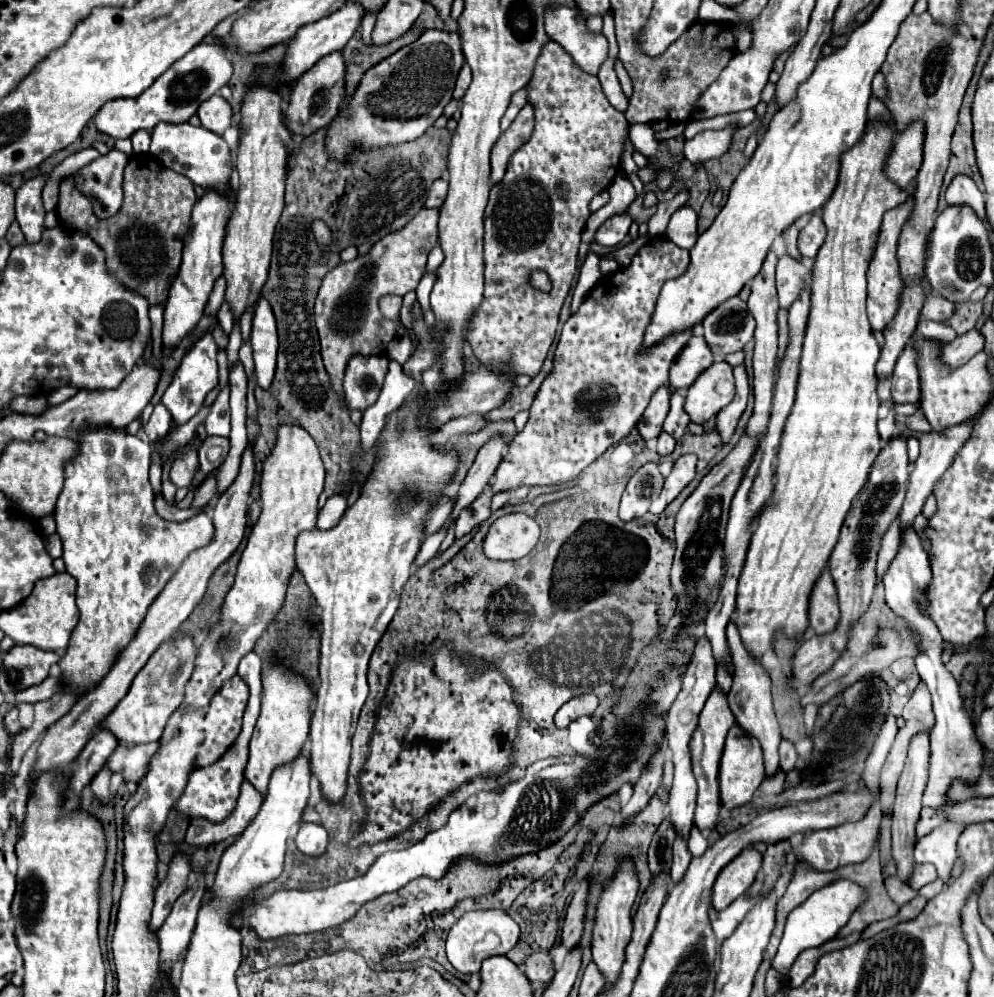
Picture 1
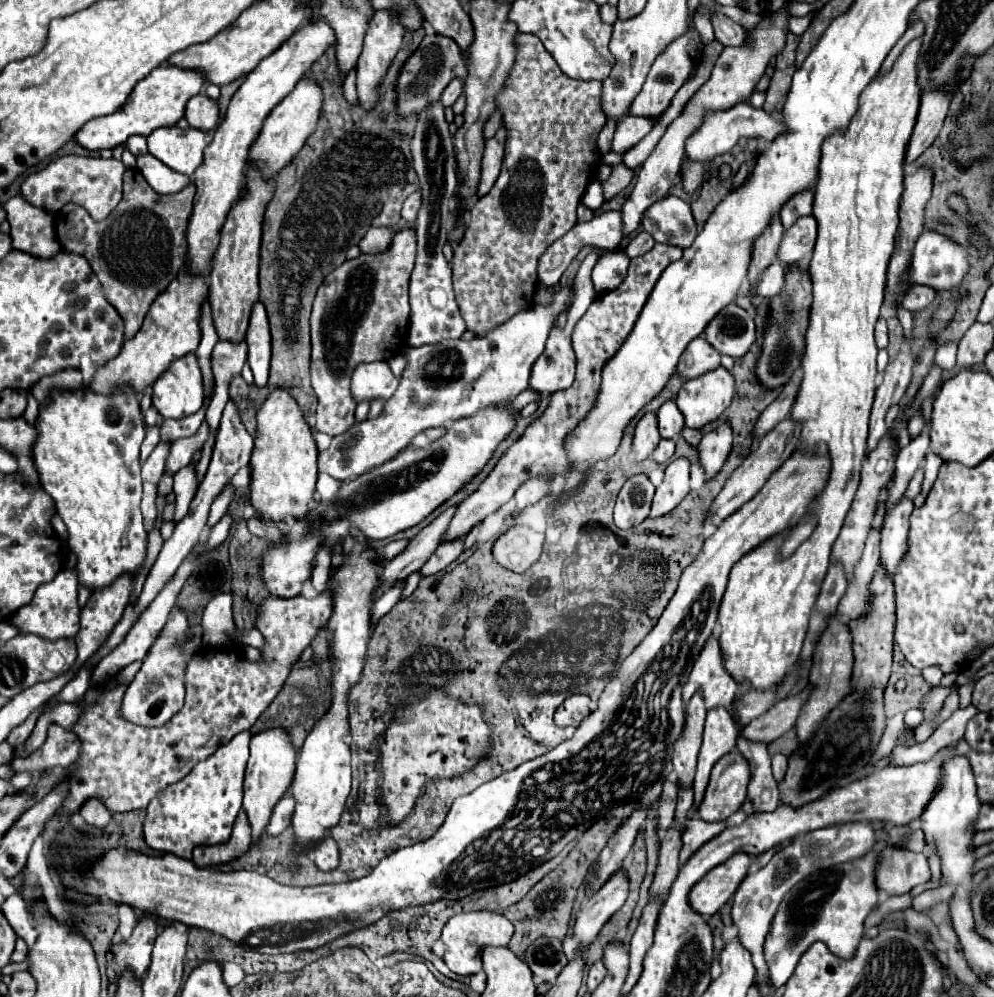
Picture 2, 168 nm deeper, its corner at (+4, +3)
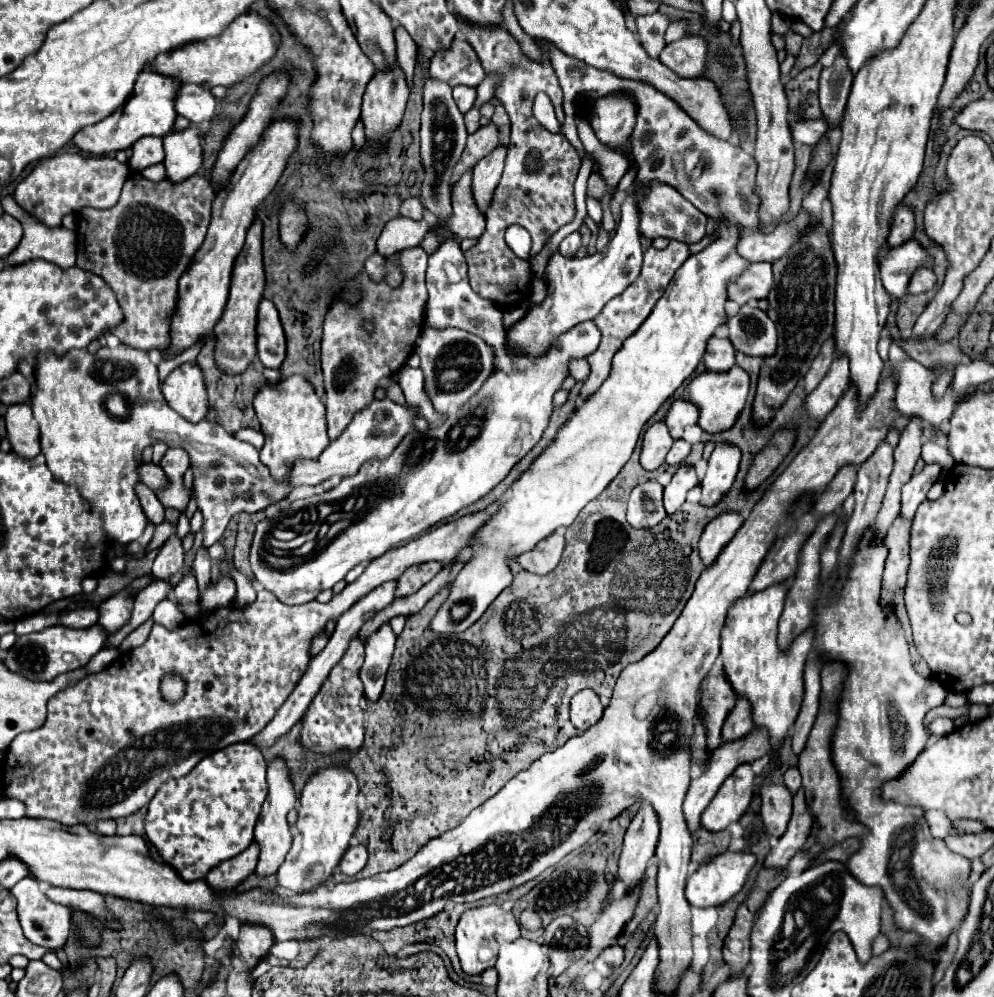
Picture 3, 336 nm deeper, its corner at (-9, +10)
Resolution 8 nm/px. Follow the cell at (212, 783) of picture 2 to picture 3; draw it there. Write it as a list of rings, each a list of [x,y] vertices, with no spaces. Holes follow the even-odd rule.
[[[232,744],[232,748],[222,748],[200,760],[188,776],[162,784],[148,804],[146,838],[182,880],[200,880],[220,862],[238,856],[254,842],[254,826],[266,796],[266,760],[260,748]]]

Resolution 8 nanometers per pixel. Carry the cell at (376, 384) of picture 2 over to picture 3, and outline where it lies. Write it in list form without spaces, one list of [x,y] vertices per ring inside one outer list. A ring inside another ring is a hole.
[[[404,366],[400,372],[400,388],[404,390],[404,396],[406,396],[406,402],[412,404],[426,420],[430,426],[434,426],[436,422],[440,422],[444,418],[442,412],[434,410],[432,406],[432,400],[428,398],[426,394],[426,388],[424,388],[424,374],[420,368],[408,368]]]

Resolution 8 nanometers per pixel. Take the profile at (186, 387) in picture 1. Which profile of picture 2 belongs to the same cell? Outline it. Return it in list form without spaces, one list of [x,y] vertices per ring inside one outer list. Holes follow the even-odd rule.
[[[187,353],[153,385],[153,405],[165,419],[183,419],[203,405],[203,375],[195,353]]]

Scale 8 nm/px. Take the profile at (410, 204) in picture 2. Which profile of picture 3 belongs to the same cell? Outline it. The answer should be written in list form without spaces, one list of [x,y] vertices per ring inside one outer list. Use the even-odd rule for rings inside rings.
[[[408,198],[408,200],[404,200],[402,206],[400,206],[400,216],[412,218],[412,220],[422,220],[424,208],[422,208],[422,204],[418,202],[418,198]]]

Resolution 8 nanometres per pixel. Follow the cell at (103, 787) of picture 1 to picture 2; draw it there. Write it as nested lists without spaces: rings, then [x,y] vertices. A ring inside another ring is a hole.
[[[87,799],[81,809],[79,809],[79,815],[89,823],[89,825],[95,825],[95,827],[105,827],[111,819],[111,811],[103,805],[101,799]]]

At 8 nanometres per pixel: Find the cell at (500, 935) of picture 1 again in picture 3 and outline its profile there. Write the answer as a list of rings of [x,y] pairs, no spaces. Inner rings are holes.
[[[498,904],[466,910],[456,926],[456,950],[460,956],[462,970],[470,976],[482,974],[486,968],[494,966],[500,942],[514,942],[516,938],[520,938],[520,926],[514,914],[502,910]]]

